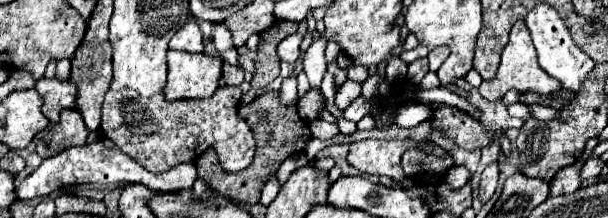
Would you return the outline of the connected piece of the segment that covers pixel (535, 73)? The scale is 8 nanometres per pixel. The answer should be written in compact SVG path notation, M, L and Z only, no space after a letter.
M517 21L511 29L511 39L509 43L505 45L503 53L501 53L501 63L499 63L499 69L493 77L493 81L483 81L481 87L479 87L479 93L489 99L489 101L497 101L501 99L509 89L515 89L519 93L525 93L525 91L535 91L535 93L541 93L541 95L547 95L551 91L557 91L561 89L561 83L553 77L549 77L547 73L543 73L543 69L539 67L537 63L537 55L535 55L535 47L531 43L531 37L529 37L529 31L525 27L523 21Z

